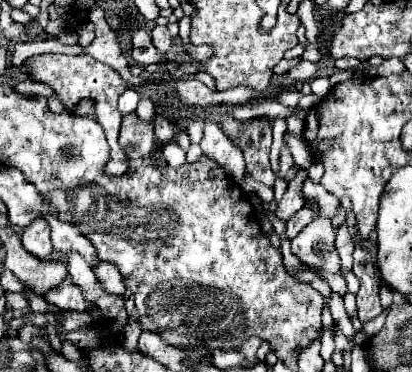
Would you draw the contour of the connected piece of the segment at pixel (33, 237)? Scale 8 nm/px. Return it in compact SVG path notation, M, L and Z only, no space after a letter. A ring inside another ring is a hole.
M35 219L25 231L23 231L23 247L35 255L37 259L47 259L53 253L51 239L49 239L49 223L45 219Z

